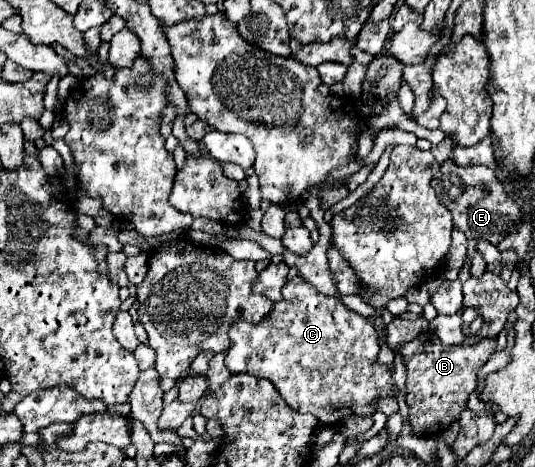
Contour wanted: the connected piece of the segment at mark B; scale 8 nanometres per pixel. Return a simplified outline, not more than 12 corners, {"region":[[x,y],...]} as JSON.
{"region":[[496,339],[400,345],[412,433],[458,421]]}

